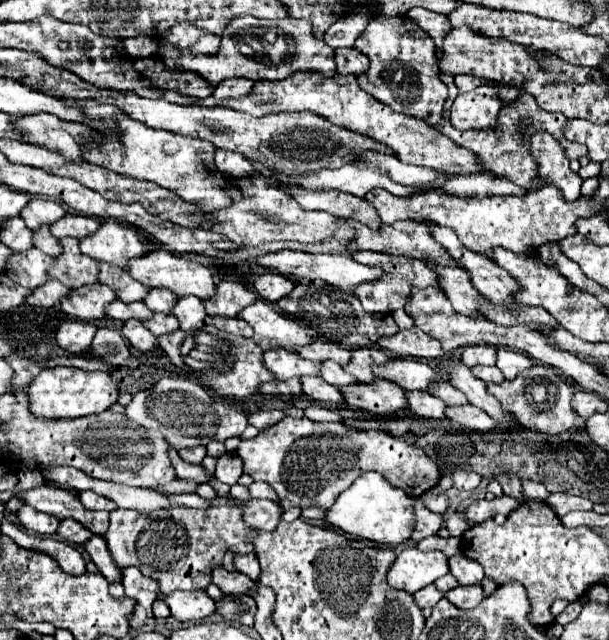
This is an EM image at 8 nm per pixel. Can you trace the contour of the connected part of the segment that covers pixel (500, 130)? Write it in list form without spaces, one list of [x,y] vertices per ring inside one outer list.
[[[439,73],[439,78],[443,83],[446,83],[448,87],[448,99],[446,99],[446,105],[444,105],[444,119],[442,123],[438,123],[440,131],[444,135],[448,135],[454,143],[458,143],[460,147],[466,147],[470,151],[474,151],[478,155],[478,159],[488,167],[492,169],[496,175],[502,175],[502,177],[508,177],[510,181],[514,181],[516,185],[528,189],[534,185],[534,181],[538,179],[538,163],[534,161],[532,153],[530,153],[530,139],[534,133],[538,131],[546,131],[550,133],[554,139],[558,139],[560,147],[564,149],[564,153],[568,153],[568,159],[578,159],[578,157],[584,157],[588,153],[588,149],[580,143],[572,143],[568,141],[564,135],[562,135],[562,123],[566,121],[564,115],[558,115],[558,113],[550,113],[550,111],[542,111],[538,107],[538,103],[534,101],[532,95],[526,95],[522,93],[516,101],[508,103],[502,107],[500,115],[498,115],[498,123],[496,127],[492,129],[486,129],[486,131],[460,131],[460,129],[454,129],[450,125],[450,107],[454,103],[454,99],[458,97],[458,87],[454,85],[454,75],[448,75],[448,73]]]

